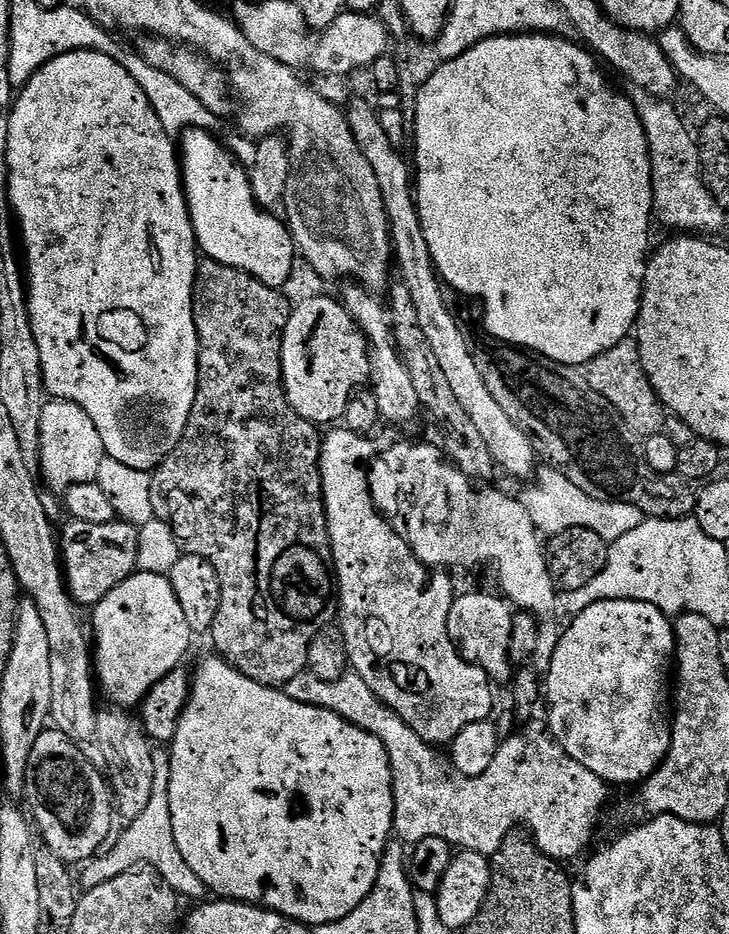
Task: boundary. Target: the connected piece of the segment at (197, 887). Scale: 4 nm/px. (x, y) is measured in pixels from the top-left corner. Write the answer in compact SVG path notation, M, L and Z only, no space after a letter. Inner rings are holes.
M154 748L151 752L152 763L154 765L154 779L152 781L152 793L150 795L149 803L145 807L145 811L136 818L136 820L127 823L126 829L118 838L116 844L111 848L108 854L103 853L93 857L81 867L81 874L78 874L78 884L83 891L96 889L100 885L104 885L108 881L112 881L118 876L122 876L126 872L131 872L142 865L153 868L153 871L159 876L159 879L177 895L182 895L188 898L196 899L196 902L201 901L207 895L207 888L205 884L198 879L198 874L190 869L186 864L186 860L182 858L182 854L178 853L177 843L174 842L173 826L170 824L169 812L169 762L171 760L171 753L164 748Z

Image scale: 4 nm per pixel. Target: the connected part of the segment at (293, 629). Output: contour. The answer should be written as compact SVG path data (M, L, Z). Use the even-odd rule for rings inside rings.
M209 263L208 269L201 271L196 277L196 285L192 287L192 321L196 327L196 341L200 347L198 356L198 368L196 370L196 397L194 398L194 406L192 413L188 419L186 430L182 434L182 438L178 442L178 446L173 450L167 458L151 473L152 485L150 486L150 502L152 503L152 514L157 520L161 520L163 524L170 525L176 543L180 546L180 551L185 556L197 556L205 560L211 568L216 571L216 578L220 583L220 601L218 602L218 610L216 617L212 622L210 629L210 637L212 636L212 644L215 655L219 656L229 664L231 668L242 673L248 680L254 681L255 684L261 684L264 688L274 688L277 690L283 689L285 684L289 684L294 678L305 675L308 667L308 651L312 643L316 641L316 637L325 631L324 619L328 616L328 611L334 608L334 572L330 567L330 549L328 547L328 523L324 518L324 495L321 494L320 486L320 446L322 436L317 425L312 424L308 420L304 420L298 416L294 409L288 405L288 399L284 397L284 381L280 379L280 343L284 337L286 330L286 322L290 311L290 304L280 297L281 293L273 288L267 288L265 284L258 280L253 280L252 277L244 275L242 272L236 272L232 268L222 268L217 264Z

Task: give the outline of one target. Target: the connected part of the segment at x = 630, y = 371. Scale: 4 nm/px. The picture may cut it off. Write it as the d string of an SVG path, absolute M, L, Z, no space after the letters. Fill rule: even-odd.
M629 338L618 342L618 346L590 361L586 365L586 372L588 372L589 386L620 415L620 420L626 427L632 428L634 435L640 436L639 438L661 435L666 424L666 419L664 420L666 412L644 378L640 348L635 339Z

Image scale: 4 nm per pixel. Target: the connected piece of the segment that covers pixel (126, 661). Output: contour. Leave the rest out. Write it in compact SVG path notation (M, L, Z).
M140 572L139 574L133 574L128 577L127 580L123 580L118 587L114 590L110 590L110 594L106 594L106 598L102 598L100 604L95 605L91 609L92 612L92 628L90 624L90 632L96 635L96 642L94 638L94 676L98 681L98 688L105 692L109 696L111 703L118 708L125 710L132 710L137 707L147 696L148 691L158 683L162 678L166 678L166 674L177 671L181 667L180 664L184 660L184 651L188 648L188 639L190 639L190 633L188 631L188 623L186 618L182 614L182 610L178 606L178 598L174 594L172 584L168 581L167 575L157 574L155 572Z

